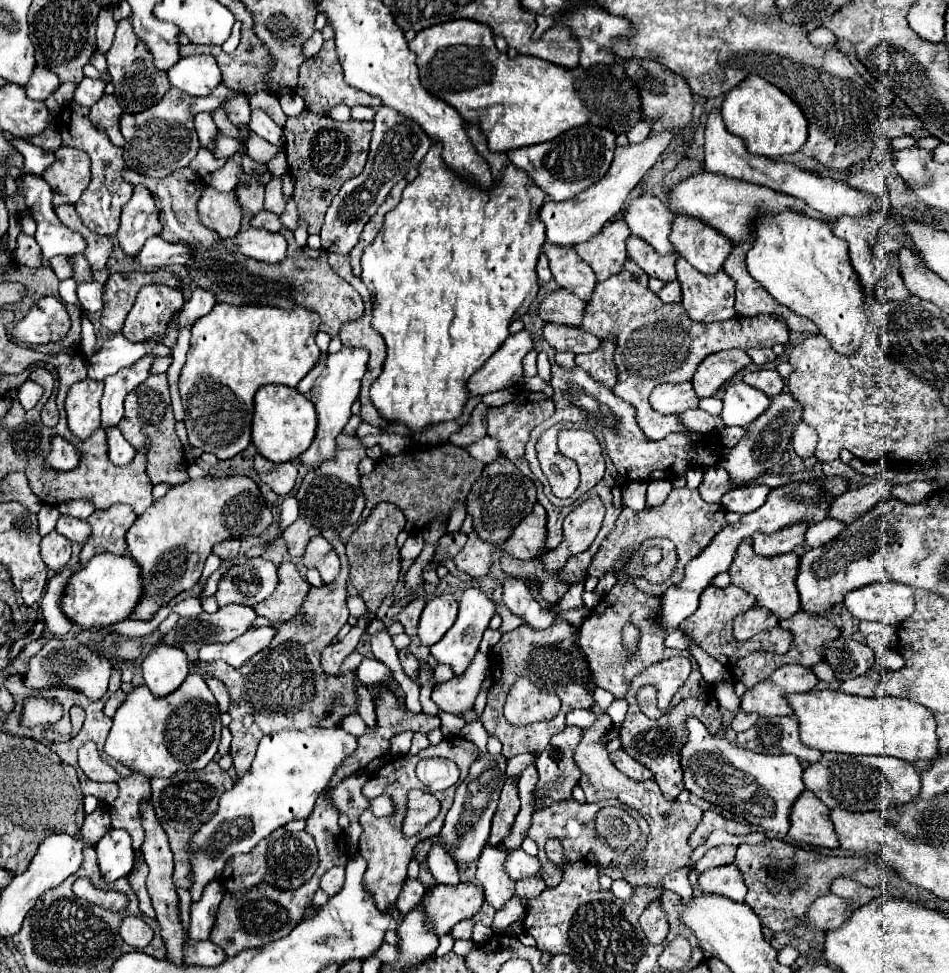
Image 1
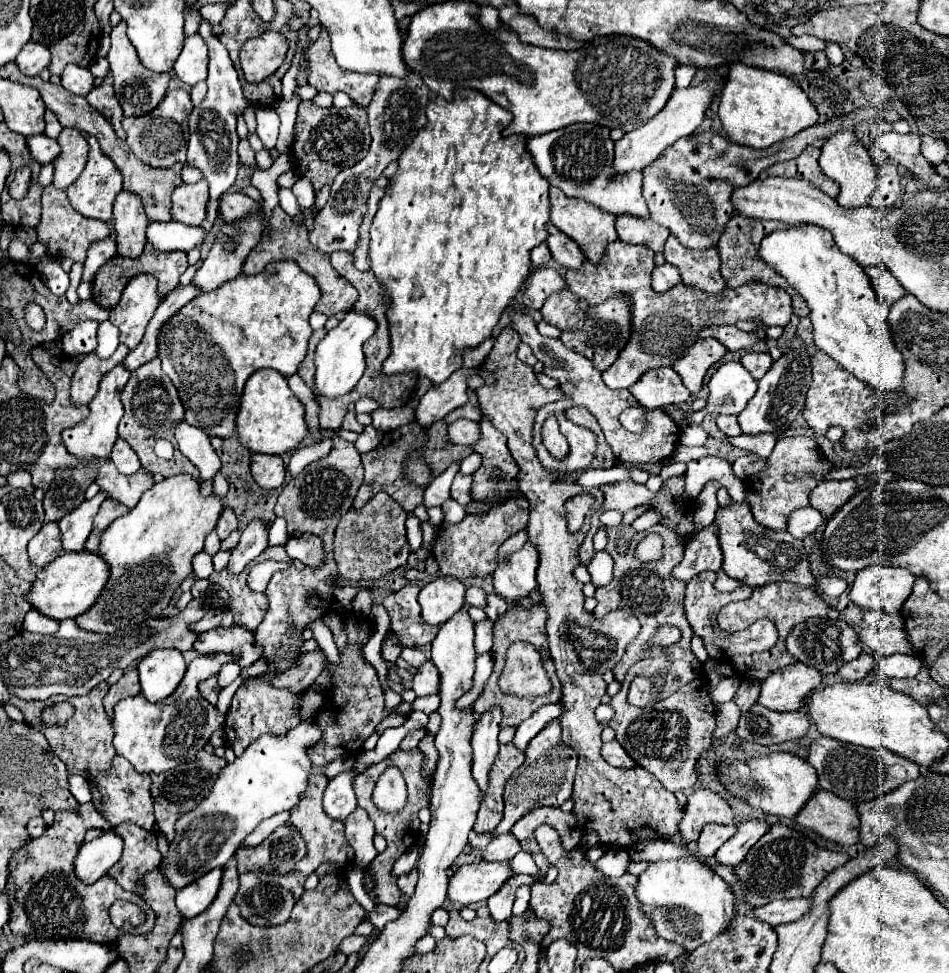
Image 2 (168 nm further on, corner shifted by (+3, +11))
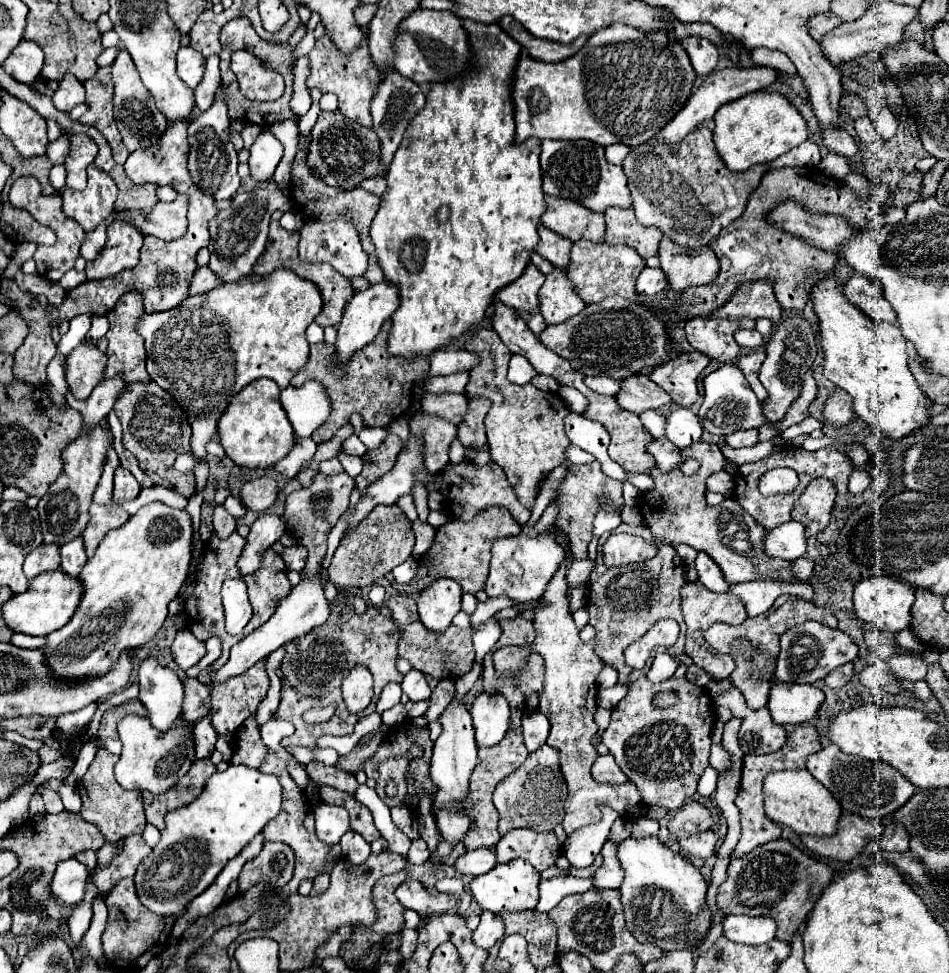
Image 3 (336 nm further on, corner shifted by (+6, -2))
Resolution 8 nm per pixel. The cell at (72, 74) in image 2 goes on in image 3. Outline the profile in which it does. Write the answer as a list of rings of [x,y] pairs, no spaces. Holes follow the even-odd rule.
[[[65,74],[63,80],[59,82],[57,92],[53,94],[55,108],[63,110],[63,112],[71,112],[71,108],[83,100],[85,100],[83,84],[77,78],[73,78],[73,74]]]

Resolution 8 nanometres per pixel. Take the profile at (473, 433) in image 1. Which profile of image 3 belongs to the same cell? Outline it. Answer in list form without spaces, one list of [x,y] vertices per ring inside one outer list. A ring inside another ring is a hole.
[[[425,394],[421,402],[421,410],[433,416],[439,416],[447,422],[453,422],[455,426],[465,420],[467,414],[467,398],[463,394]]]

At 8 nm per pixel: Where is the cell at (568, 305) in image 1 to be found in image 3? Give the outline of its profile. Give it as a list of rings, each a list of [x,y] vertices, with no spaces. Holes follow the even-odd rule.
[[[529,264],[521,274],[521,278],[517,278],[513,284],[499,290],[497,298],[505,306],[511,306],[515,310],[535,312],[539,308],[539,290],[543,282],[545,282],[545,276],[533,264]]]

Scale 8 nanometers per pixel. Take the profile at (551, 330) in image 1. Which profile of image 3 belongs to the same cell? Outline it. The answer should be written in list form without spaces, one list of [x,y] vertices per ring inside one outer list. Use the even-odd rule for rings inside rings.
[[[553,270],[547,274],[547,280],[539,290],[539,312],[543,314],[547,326],[561,324],[579,314],[583,308],[585,302],[575,294],[563,270]]]

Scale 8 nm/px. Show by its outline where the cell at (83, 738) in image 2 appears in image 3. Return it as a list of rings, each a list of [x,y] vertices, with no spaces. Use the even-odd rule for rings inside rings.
[[[27,716],[27,718],[17,718],[17,722],[3,718],[3,720],[1,720],[1,728],[11,728],[11,730],[19,732],[21,736],[35,738],[35,740],[43,740],[43,742],[45,742],[47,738],[53,736],[53,732],[55,732],[55,722],[57,722],[57,716],[55,716],[55,718]]]

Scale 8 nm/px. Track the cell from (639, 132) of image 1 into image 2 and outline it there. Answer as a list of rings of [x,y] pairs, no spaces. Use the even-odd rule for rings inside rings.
[[[680,65],[680,67],[676,69],[676,87],[688,87],[694,75],[696,75],[696,67]]]

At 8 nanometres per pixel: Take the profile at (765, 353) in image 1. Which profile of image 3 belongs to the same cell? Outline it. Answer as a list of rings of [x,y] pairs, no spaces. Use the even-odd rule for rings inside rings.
[[[693,318],[685,324],[685,334],[689,344],[723,364],[739,356],[741,348],[737,346],[733,332],[745,328],[747,320],[715,320],[715,318]]]

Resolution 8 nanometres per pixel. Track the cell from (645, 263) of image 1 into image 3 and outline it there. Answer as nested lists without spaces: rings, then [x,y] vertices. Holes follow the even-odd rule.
[[[609,208],[605,212],[605,220],[607,220],[607,234],[605,234],[607,244],[631,246],[643,258],[657,256],[663,232],[657,228],[647,228],[647,226],[639,224],[633,210]]]

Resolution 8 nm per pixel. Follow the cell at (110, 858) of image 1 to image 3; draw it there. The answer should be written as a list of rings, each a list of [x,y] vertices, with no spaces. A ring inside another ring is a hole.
[[[77,858],[59,862],[51,882],[53,898],[67,906],[81,902],[81,896],[85,896],[85,882],[89,874],[91,870],[85,864],[81,864]]]

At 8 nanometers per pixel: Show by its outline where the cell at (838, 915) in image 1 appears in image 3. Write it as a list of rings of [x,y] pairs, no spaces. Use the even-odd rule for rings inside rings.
[[[727,916],[723,934],[739,944],[765,944],[775,938],[777,922],[769,916]]]

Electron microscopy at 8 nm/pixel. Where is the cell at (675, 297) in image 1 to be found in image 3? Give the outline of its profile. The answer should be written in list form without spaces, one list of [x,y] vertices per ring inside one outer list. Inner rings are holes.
[[[645,268],[637,278],[637,292],[641,296],[655,296],[667,288],[667,278],[661,268]]]

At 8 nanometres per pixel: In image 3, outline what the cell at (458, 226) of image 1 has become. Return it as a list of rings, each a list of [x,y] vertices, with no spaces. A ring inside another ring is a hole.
[[[463,20],[463,28],[469,32],[473,56],[477,58],[475,66],[479,70],[447,84],[431,84],[425,108],[411,120],[405,132],[387,172],[387,190],[381,196],[381,206],[371,224],[377,262],[389,284],[373,284],[369,290],[357,292],[347,304],[337,330],[333,370],[369,344],[391,316],[393,330],[389,336],[389,354],[415,360],[417,356],[431,356],[433,350],[449,346],[485,318],[495,294],[523,274],[539,242],[539,218],[547,208],[539,170],[541,142],[531,138],[519,146],[513,144],[515,122],[509,100],[509,76],[513,74],[521,46],[507,36],[499,24]],[[441,206],[451,208],[449,222],[445,224],[437,220],[437,210]]]

